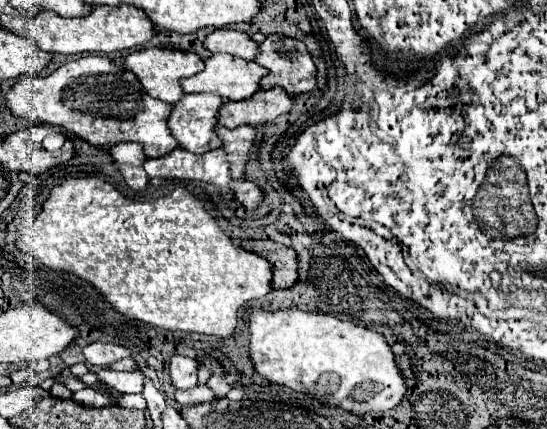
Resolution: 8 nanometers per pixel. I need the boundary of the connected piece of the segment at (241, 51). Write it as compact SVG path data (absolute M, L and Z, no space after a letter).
M216 29L212 31L206 41L204 47L210 53L230 53L248 61L254 61L258 55L258 43L252 41L252 37L244 31L236 31L236 29Z

